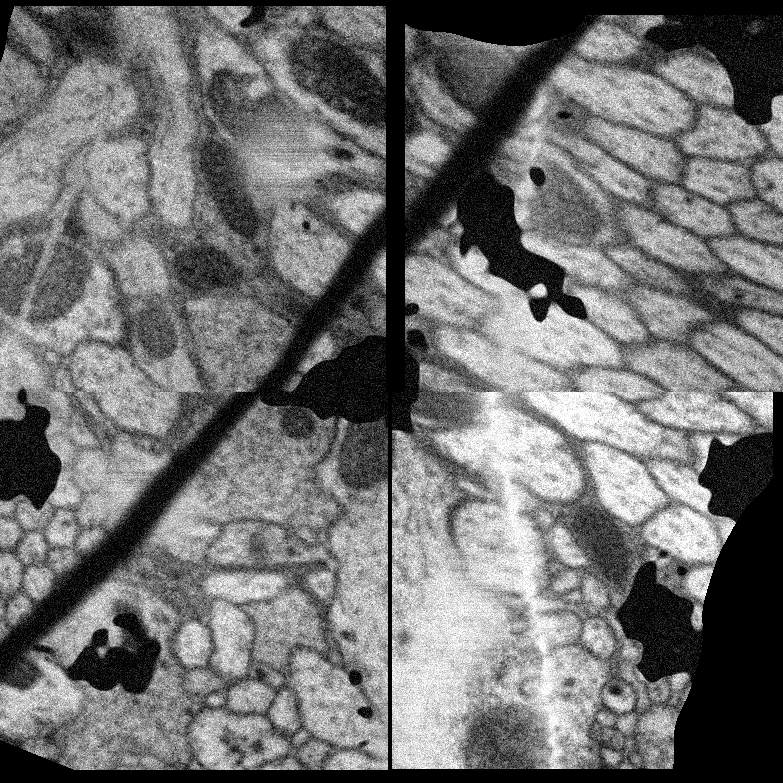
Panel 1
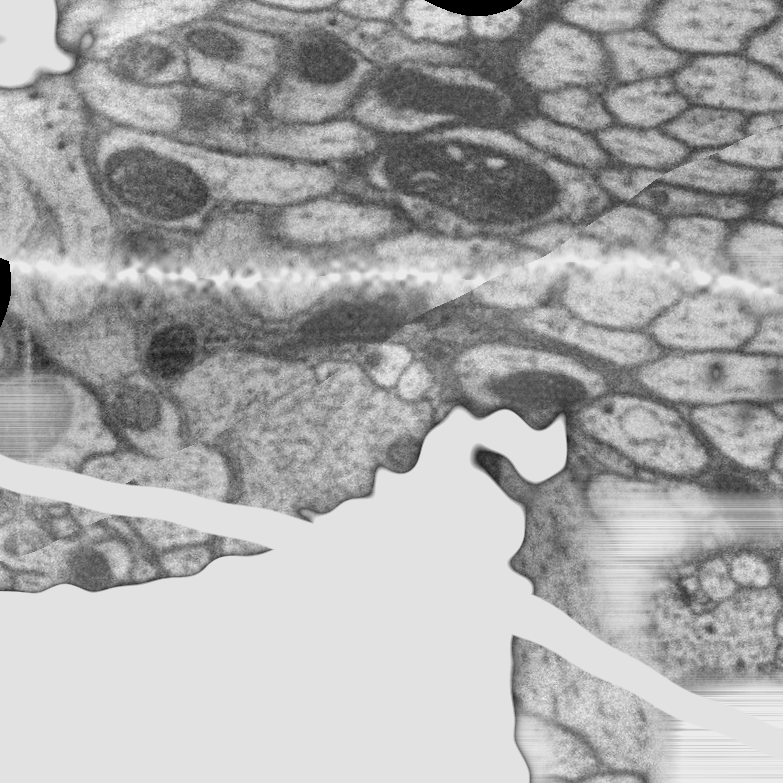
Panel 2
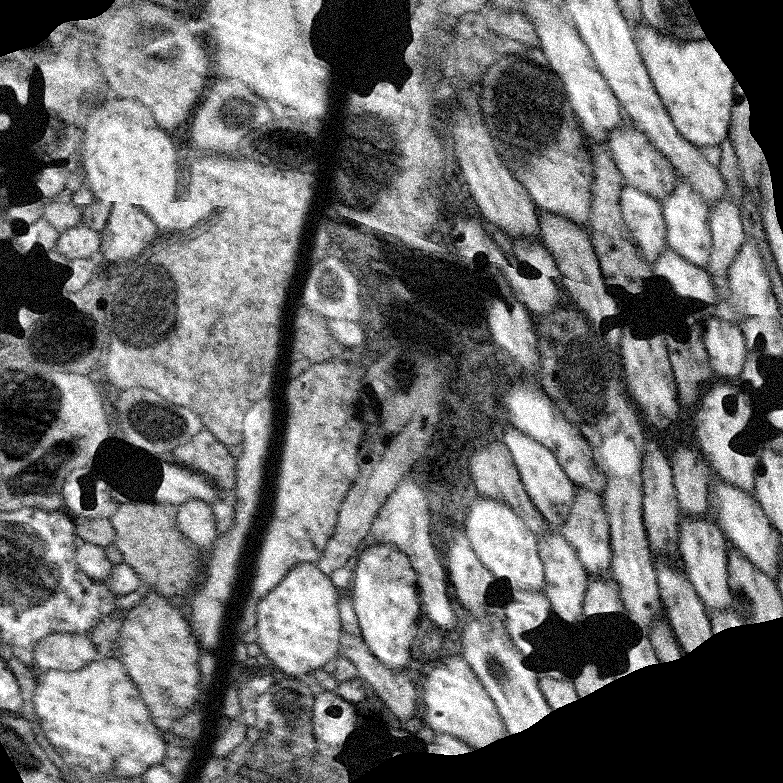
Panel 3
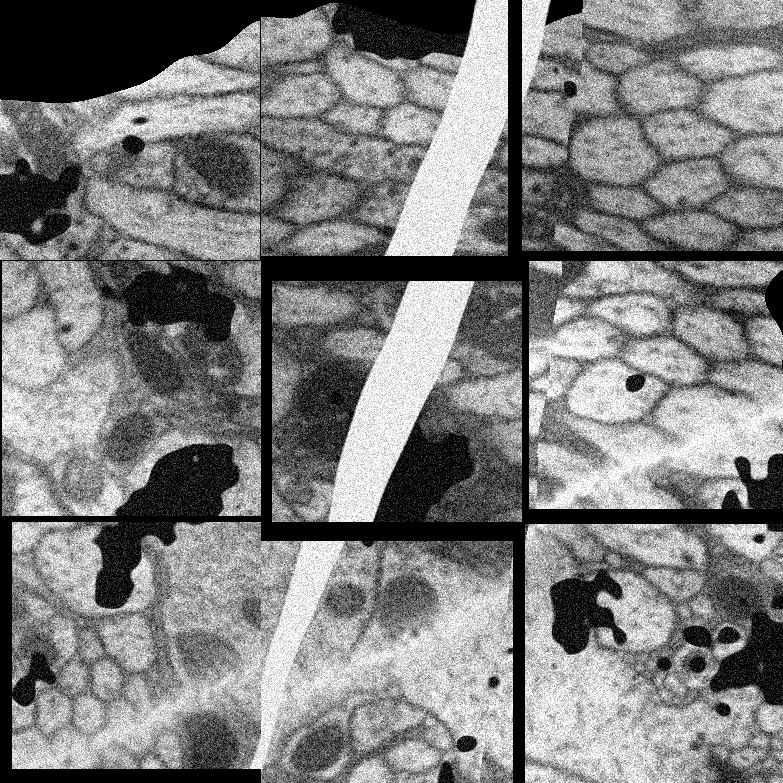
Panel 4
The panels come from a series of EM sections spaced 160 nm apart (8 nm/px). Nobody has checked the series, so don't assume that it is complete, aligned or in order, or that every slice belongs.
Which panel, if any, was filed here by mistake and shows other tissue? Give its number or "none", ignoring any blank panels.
none

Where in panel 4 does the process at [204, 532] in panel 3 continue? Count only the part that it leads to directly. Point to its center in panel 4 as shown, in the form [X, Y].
[417, 755]

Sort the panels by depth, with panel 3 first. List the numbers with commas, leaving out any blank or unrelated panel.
3, 4, 2, 1

